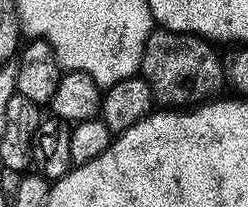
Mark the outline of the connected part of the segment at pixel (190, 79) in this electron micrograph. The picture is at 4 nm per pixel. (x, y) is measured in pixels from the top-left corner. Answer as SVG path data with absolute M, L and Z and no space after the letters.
M158 27L147 38L143 58L141 59L140 75L153 88L153 98L161 106L196 106L210 98L216 97L217 92L227 80L227 72L217 61L217 52L210 41L193 36L190 32L169 32L166 28Z

